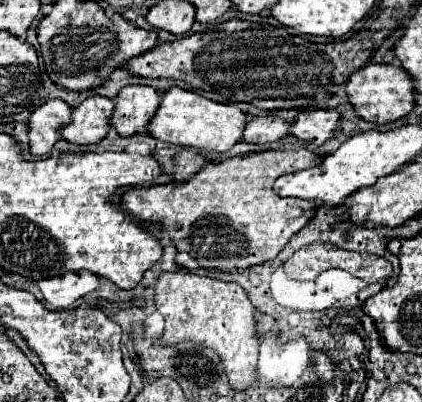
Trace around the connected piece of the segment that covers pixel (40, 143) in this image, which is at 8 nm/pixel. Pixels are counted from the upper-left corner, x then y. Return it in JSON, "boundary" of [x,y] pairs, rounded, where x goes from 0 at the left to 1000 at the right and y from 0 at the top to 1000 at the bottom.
{"boundary":[[[114,249],[71,289],[71,378],[104,388],[142,348],[142,323],[171,299],[171,269],[152,249]]]}

